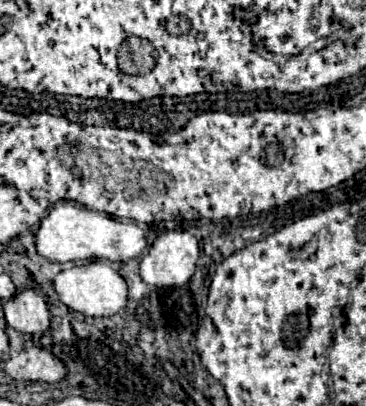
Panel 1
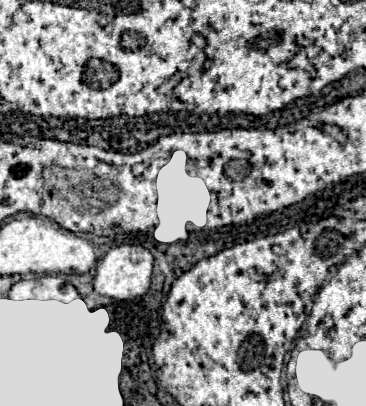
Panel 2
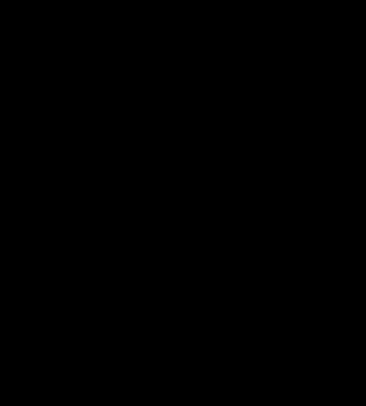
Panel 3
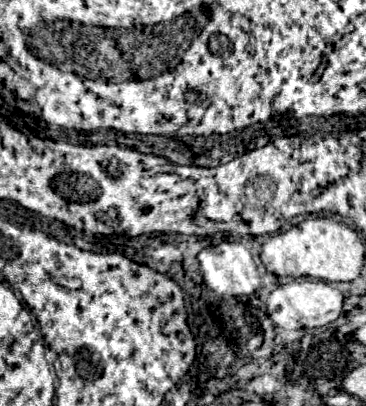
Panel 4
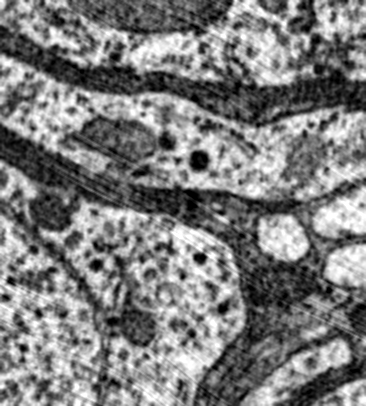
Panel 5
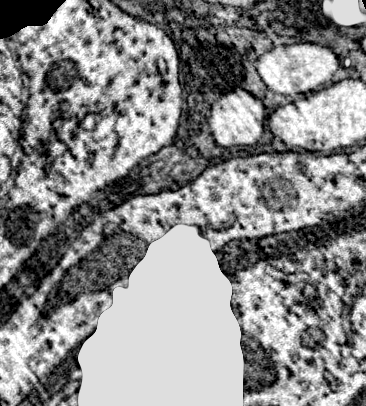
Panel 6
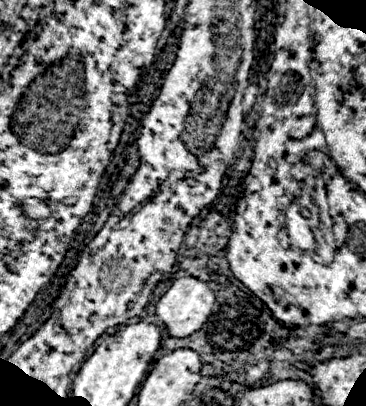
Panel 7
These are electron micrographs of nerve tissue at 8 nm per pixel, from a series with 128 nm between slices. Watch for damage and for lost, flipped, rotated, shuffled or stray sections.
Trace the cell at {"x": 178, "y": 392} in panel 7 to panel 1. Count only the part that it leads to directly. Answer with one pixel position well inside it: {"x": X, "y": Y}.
{"x": 96, "y": 290}

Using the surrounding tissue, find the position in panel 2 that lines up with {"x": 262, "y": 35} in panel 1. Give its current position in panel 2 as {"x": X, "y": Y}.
{"x": 224, "y": 48}

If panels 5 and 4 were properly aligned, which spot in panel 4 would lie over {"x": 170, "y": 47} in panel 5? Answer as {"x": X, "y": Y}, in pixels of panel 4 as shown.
{"x": 129, "y": 106}

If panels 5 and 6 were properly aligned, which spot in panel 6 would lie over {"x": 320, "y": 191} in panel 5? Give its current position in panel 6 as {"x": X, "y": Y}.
{"x": 281, "y": 159}

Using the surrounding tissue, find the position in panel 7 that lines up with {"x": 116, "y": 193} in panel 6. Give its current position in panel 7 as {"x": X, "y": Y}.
{"x": 232, "y": 178}

